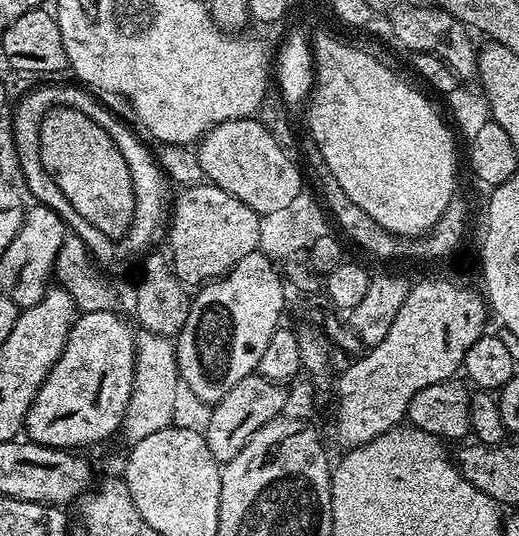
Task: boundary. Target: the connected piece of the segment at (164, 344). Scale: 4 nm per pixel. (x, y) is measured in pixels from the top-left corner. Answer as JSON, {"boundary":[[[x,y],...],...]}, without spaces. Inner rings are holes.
{"boundary":[[[140,330],[138,334],[133,343],[135,349],[133,389],[121,428],[121,435],[124,435],[131,445],[137,441],[145,441],[145,437],[150,437],[152,433],[157,433],[176,422],[175,402],[179,399],[179,391],[181,392],[174,342],[168,336],[154,335],[145,330]]]}

